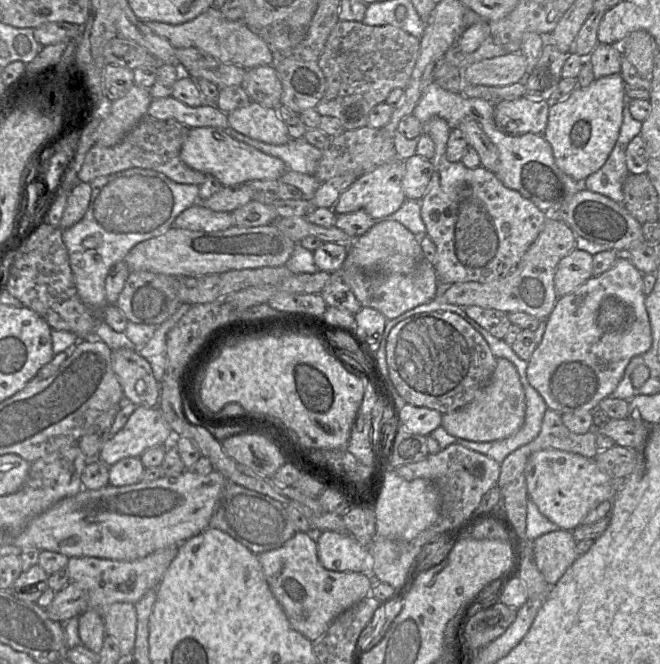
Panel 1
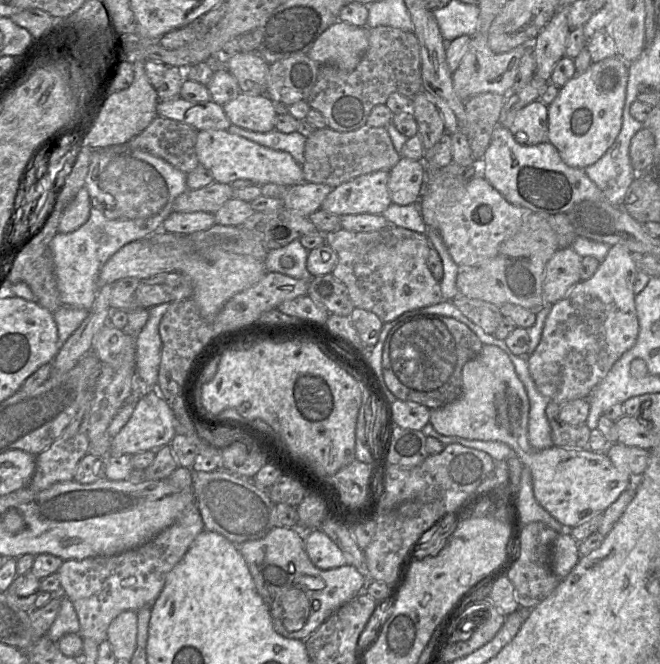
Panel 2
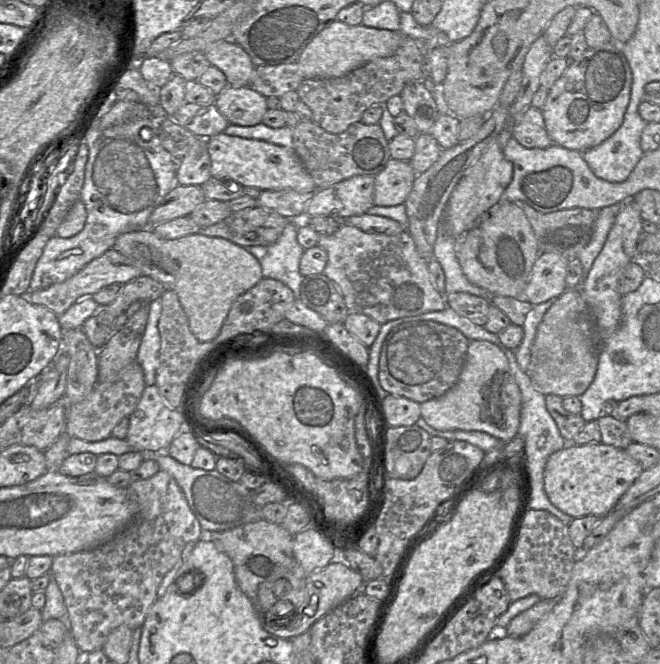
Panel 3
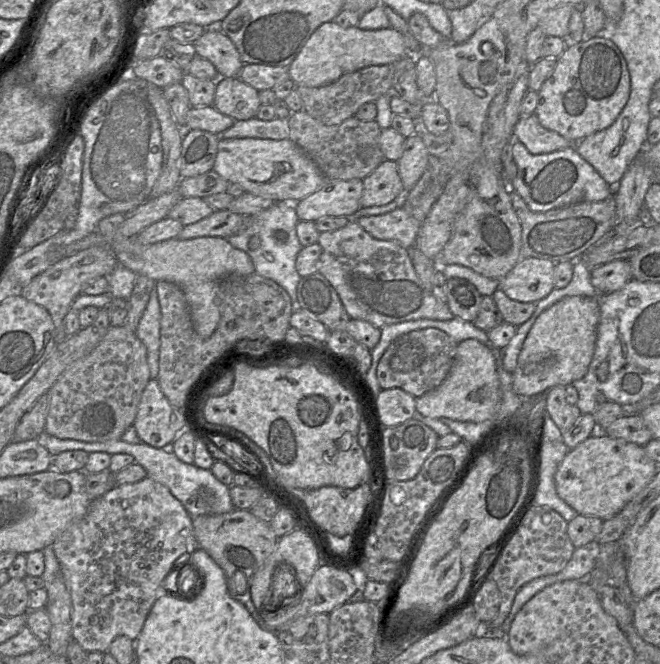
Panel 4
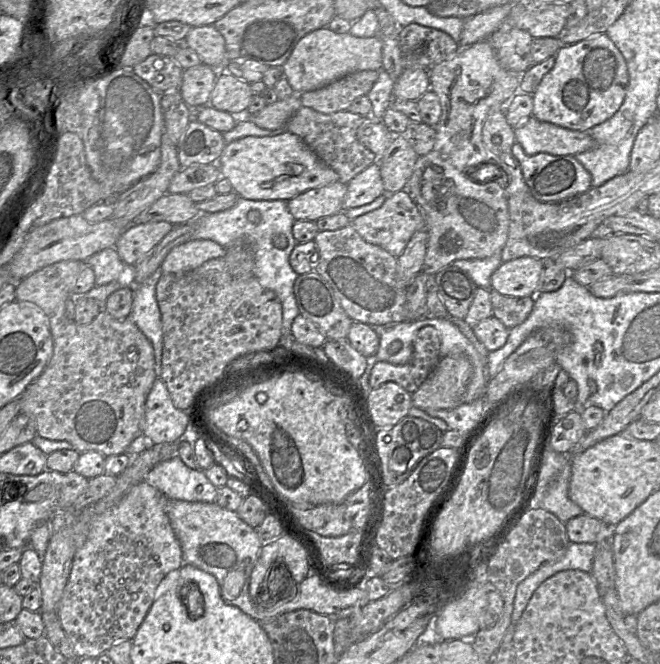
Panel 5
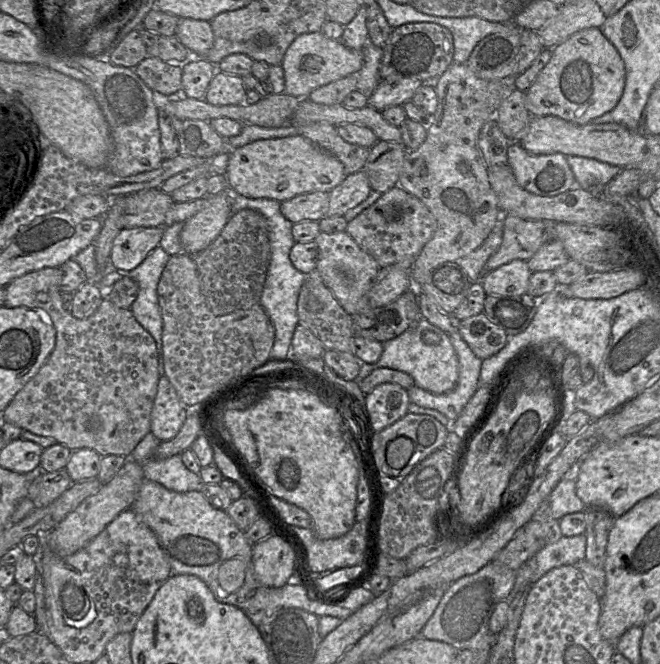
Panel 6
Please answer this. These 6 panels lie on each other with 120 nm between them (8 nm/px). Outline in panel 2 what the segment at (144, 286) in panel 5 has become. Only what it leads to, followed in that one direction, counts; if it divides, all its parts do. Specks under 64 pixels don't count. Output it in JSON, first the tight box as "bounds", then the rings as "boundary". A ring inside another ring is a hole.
{"bounds":[134,303,170,397],"boundary":[[[163,303],[149,309],[149,319],[145,326],[135,334],[137,388],[134,397],[145,395],[148,390],[157,390],[159,366],[162,354],[162,341],[159,325],[170,307]]]}

